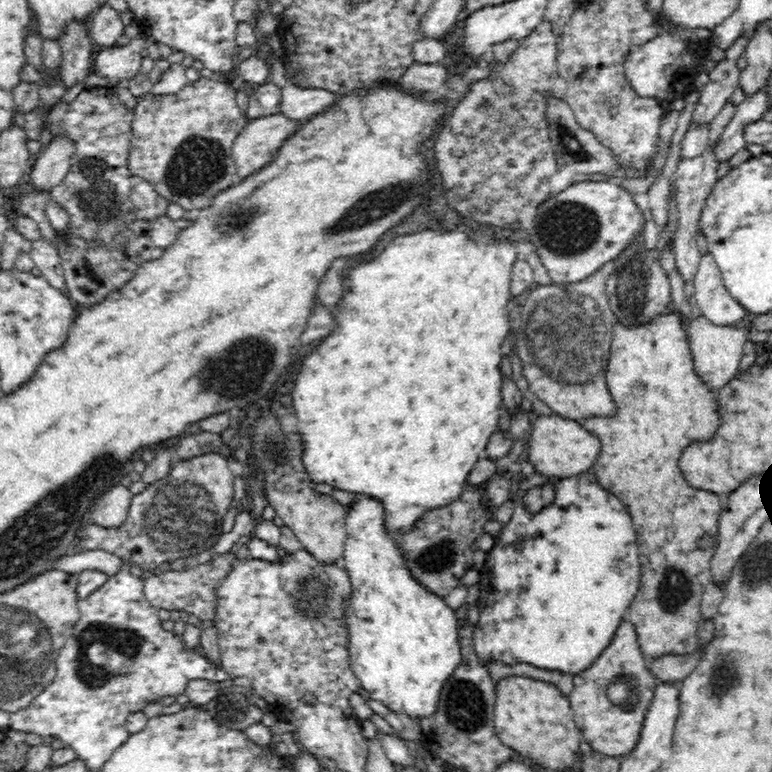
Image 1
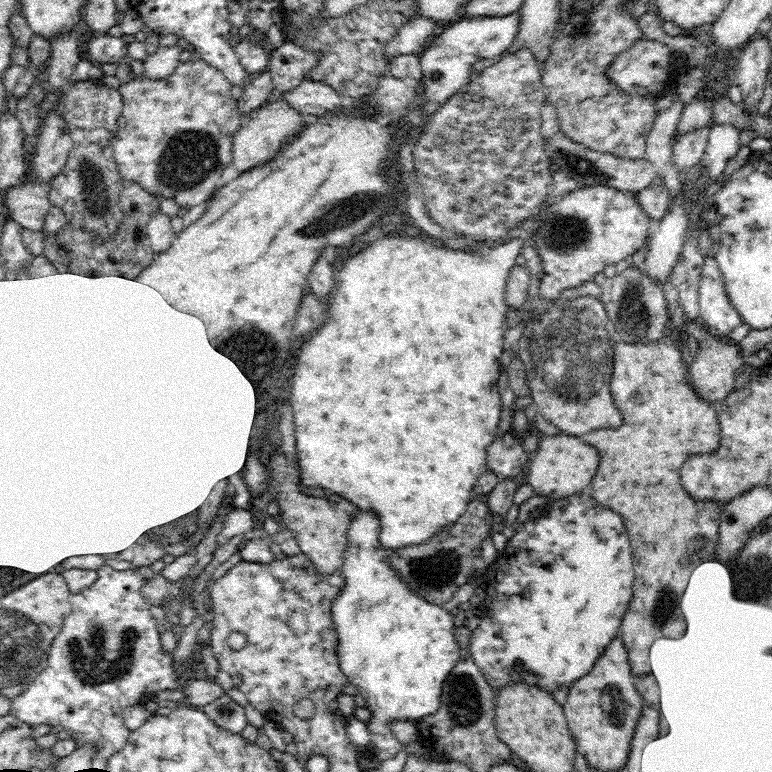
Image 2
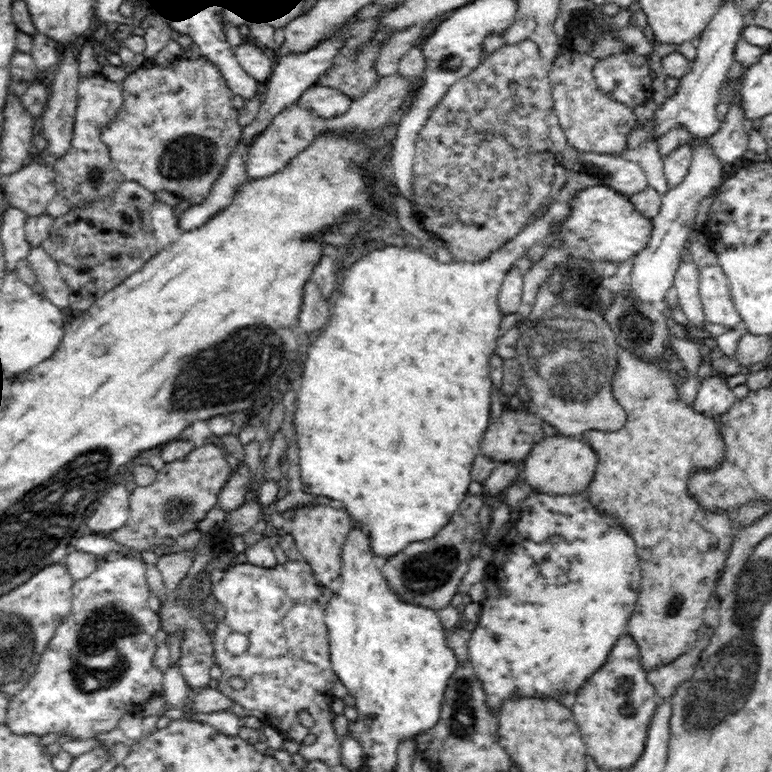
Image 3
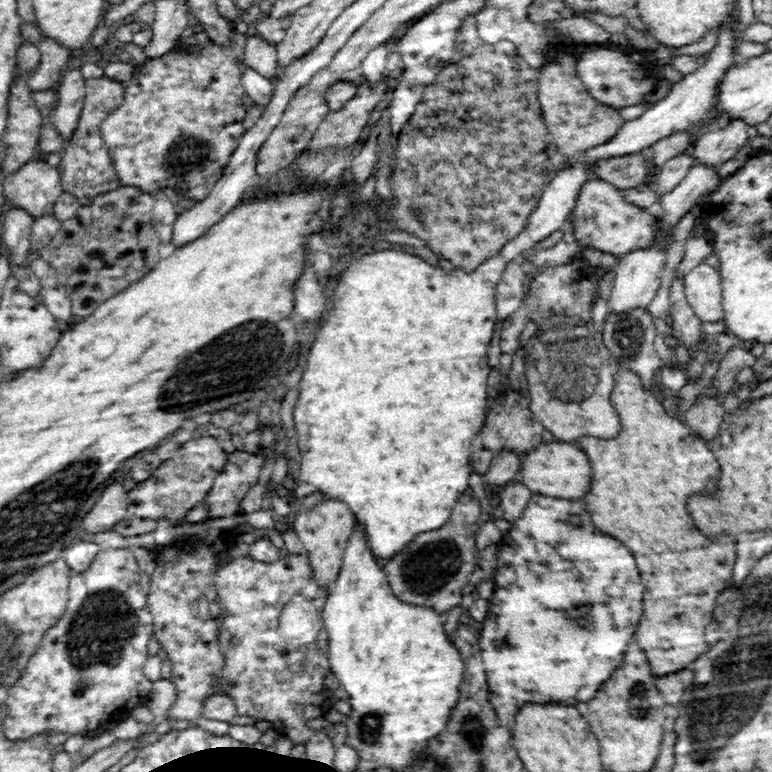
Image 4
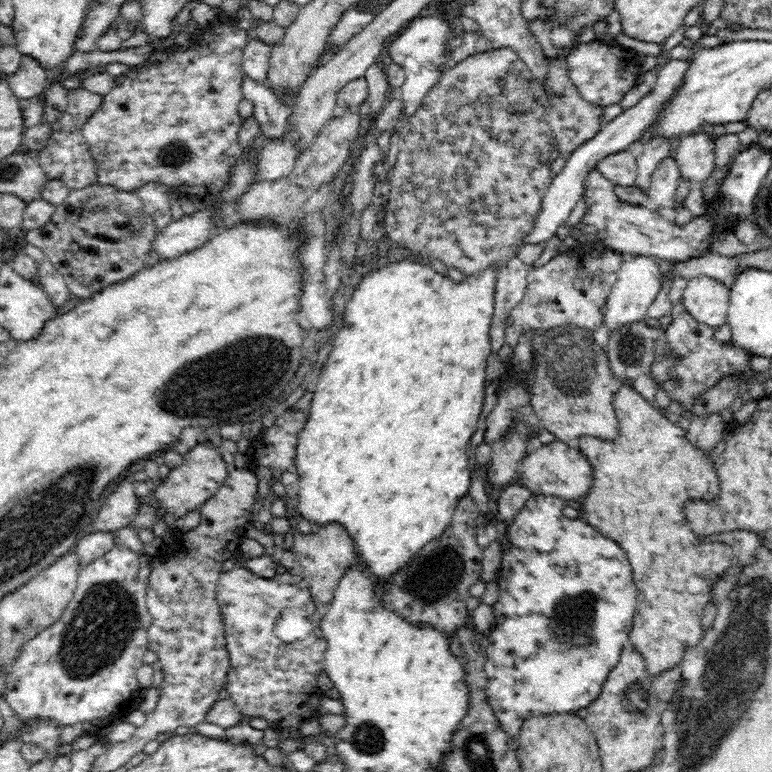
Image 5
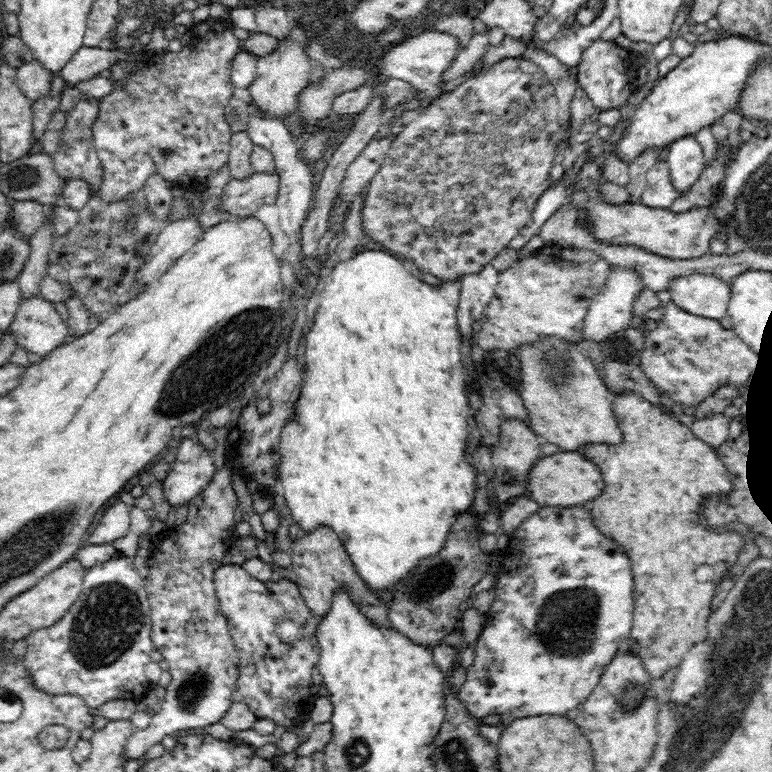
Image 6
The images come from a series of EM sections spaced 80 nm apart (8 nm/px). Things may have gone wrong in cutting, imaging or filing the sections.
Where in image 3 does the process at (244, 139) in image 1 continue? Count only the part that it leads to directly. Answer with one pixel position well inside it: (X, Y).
(292, 130)

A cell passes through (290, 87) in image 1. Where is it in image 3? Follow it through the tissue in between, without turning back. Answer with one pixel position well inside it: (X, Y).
(326, 102)

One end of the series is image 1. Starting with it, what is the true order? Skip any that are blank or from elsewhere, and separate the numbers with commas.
1, 2, 3, 4, 5, 6

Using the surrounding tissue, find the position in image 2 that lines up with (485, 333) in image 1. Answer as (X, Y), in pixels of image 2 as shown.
(484, 338)

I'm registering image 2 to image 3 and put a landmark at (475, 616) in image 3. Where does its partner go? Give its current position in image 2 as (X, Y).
(477, 617)

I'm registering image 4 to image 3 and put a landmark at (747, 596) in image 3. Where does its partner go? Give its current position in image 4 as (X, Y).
(753, 604)

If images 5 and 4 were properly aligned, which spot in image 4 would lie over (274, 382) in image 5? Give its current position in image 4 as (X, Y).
(265, 363)

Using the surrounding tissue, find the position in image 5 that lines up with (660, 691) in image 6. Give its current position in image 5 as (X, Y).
(660, 697)

